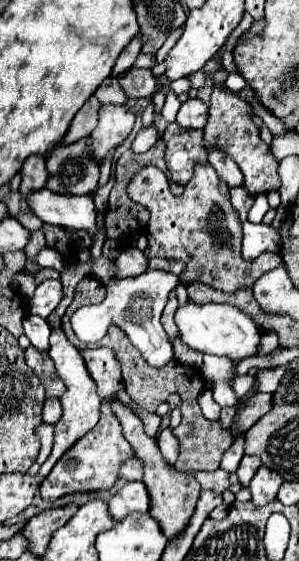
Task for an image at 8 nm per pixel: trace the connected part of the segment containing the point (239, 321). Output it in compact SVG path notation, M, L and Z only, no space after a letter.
M187 302L183 308L177 308L175 314L175 322L179 326L179 334L181 340L193 348L193 350L201 350L203 354L217 354L217 356L227 356L233 364L257 356L259 352L259 340L261 340L261 332L259 328L253 324L253 320L227 304L205 304L205 306L197 306L193 302Z

